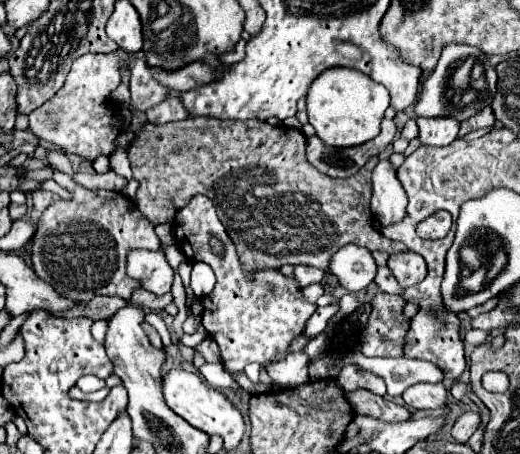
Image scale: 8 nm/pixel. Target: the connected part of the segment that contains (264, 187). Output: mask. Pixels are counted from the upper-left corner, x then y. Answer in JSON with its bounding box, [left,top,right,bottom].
[128,117,408,277]

